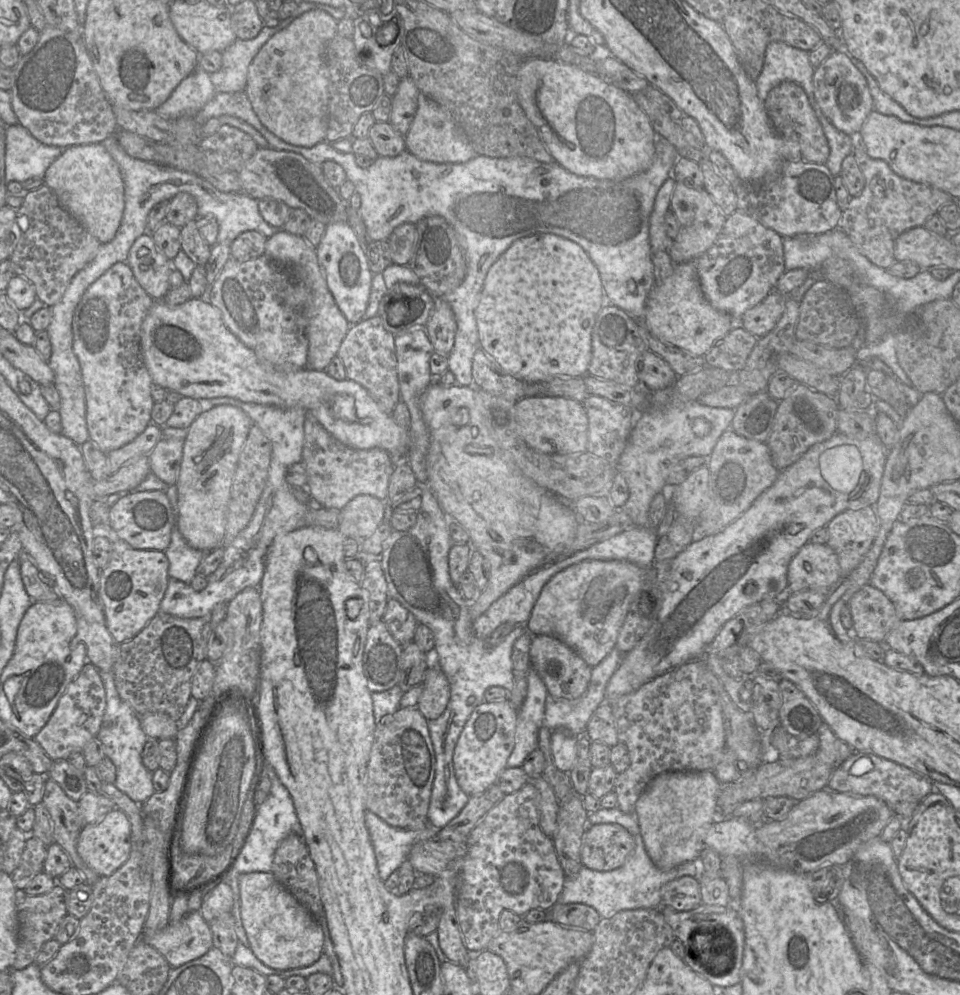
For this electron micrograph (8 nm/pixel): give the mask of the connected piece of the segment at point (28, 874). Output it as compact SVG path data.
M37 837L26 839L18 867L10 875L16 889L24 890L29 882L44 871L47 846Z

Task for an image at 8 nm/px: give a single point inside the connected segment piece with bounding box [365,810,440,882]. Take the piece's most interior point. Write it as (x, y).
(391, 845)

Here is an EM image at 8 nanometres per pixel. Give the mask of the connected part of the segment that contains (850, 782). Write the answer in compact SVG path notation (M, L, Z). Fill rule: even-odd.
M854 751L843 763L835 768L828 782L828 788L850 795L874 796L884 801L893 811L894 806L902 801L921 802L934 791L934 784L924 775L891 760L879 757L873 753ZM862 757L870 759L873 768L863 775L854 776L850 772L851 767Z

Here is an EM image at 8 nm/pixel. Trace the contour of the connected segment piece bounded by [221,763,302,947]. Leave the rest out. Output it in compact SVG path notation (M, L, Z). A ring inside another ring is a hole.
M266 763L264 770L271 781L271 789L266 800L256 807L251 829L245 839L245 842L234 861L225 868L225 873L221 879L227 883L233 893L233 906L231 915L235 920L235 932L240 943L249 947L246 932L243 928L240 917L240 891L238 886L238 877L244 873L250 872L271 872L272 862L275 850L280 842L289 834L295 833L302 836L302 829L298 820L293 800L287 788L281 783L275 770Z

